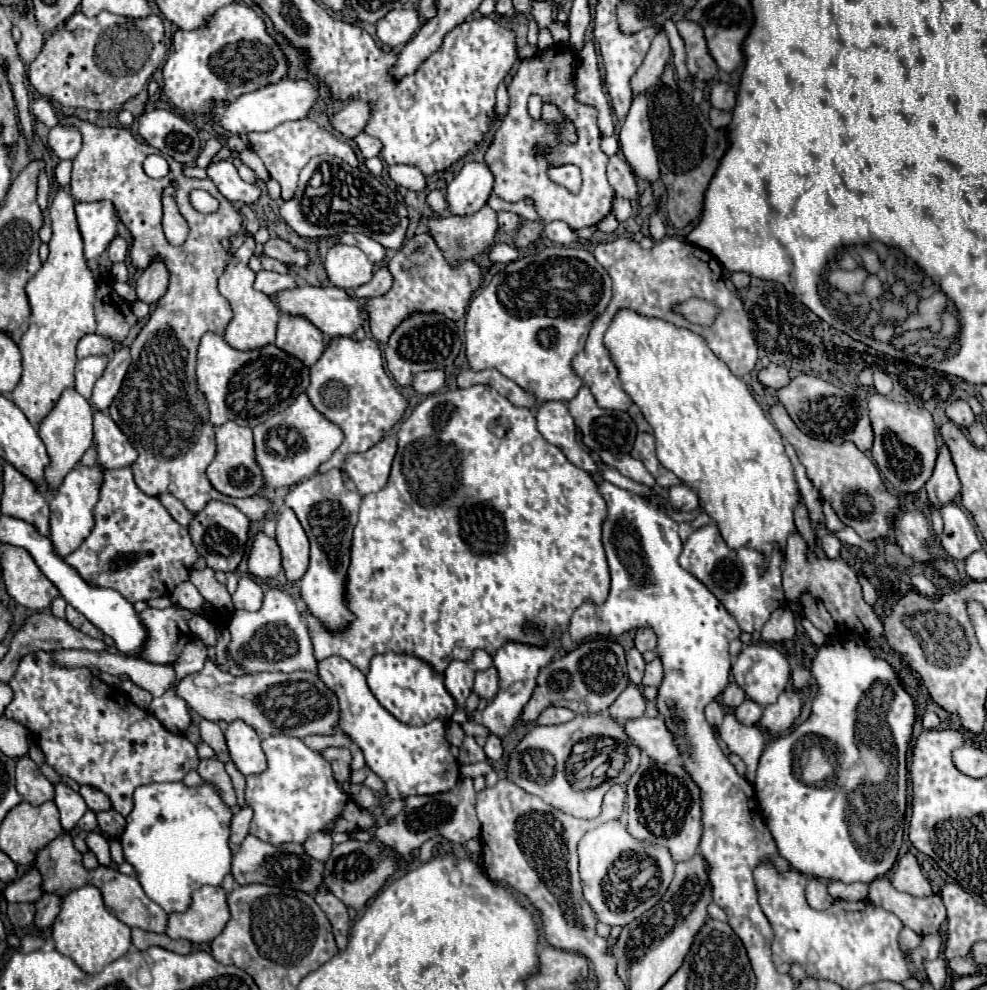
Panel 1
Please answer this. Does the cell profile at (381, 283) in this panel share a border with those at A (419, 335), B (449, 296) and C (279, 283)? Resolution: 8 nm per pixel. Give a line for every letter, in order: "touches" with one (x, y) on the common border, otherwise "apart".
A: apart
B: touches (388, 290)
C: apart

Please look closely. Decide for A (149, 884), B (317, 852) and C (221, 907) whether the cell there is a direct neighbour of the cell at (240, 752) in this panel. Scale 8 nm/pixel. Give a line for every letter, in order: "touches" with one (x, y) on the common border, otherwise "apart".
A: apart
B: apart
C: apart

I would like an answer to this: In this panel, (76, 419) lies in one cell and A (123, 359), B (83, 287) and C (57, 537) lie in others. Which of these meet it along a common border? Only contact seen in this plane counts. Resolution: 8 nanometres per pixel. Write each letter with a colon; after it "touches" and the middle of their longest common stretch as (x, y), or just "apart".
A: touches (90, 405)
B: touches (54, 405)
C: touches (61, 482)

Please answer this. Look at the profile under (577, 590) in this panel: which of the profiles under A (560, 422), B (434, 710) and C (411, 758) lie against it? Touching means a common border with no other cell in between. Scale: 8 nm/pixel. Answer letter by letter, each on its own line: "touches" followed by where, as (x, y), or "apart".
A: touches (559, 448)
B: touches (404, 653)
C: touches (345, 660)

